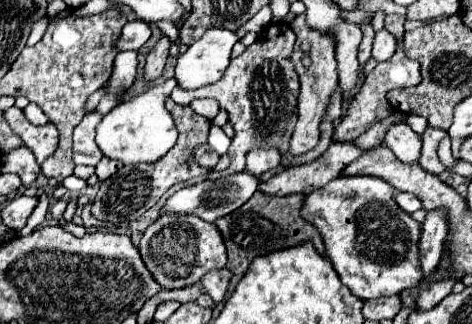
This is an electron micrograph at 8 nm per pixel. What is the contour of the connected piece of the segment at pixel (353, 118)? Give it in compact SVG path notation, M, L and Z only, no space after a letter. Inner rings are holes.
M399 45L395 55L385 61L385 63L379 63L367 77L365 77L365 83L361 87L361 91L351 99L351 105L347 109L347 115L343 117L343 121L339 123L339 127L335 129L333 133L333 141L355 141L361 133L365 133L371 125L375 125L377 121L389 117L389 113L393 111L389 101L387 101L387 93L395 87L413 87L413 85L419 85L421 83L421 73L419 73L419 65L417 61L411 61L405 57L403 53L403 47Z

